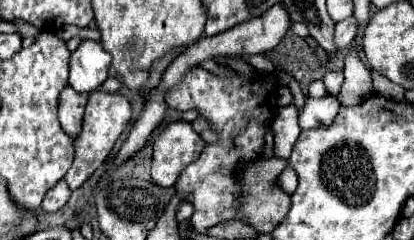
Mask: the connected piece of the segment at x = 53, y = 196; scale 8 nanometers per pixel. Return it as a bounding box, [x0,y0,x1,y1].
[42,179,70,213]

